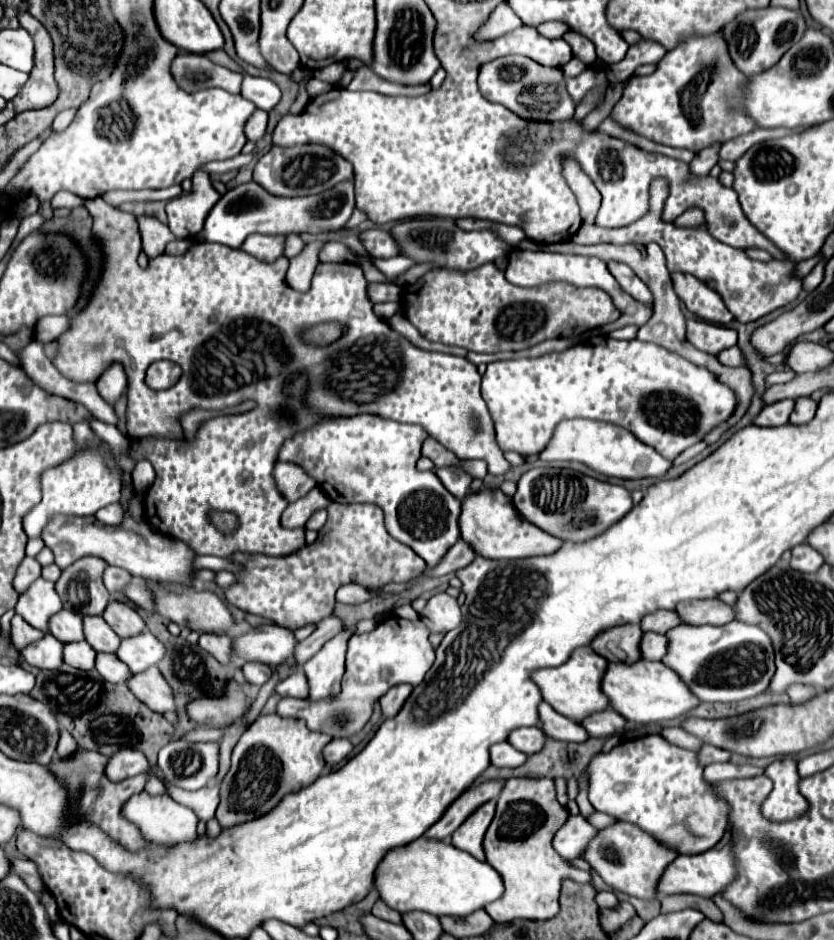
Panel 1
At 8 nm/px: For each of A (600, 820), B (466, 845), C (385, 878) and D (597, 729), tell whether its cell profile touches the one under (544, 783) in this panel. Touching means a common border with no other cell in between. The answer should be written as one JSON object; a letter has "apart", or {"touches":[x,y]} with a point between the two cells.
{"A":"apart","B":{"touches":[487,829]},"C":{"touches":[502,883]},"D":"apart"}

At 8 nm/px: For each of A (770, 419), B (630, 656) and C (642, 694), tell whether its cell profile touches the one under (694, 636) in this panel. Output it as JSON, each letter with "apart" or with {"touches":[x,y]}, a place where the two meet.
{"A":"apart","B":"apart","C":{"touches":[682,679]}}

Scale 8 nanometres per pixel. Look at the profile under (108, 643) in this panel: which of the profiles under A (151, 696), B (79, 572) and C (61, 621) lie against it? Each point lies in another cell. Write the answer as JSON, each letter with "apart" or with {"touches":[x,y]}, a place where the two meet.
{"A":"apart","B":{"touches":[92,615]},"C":{"touches":[83,628]}}

